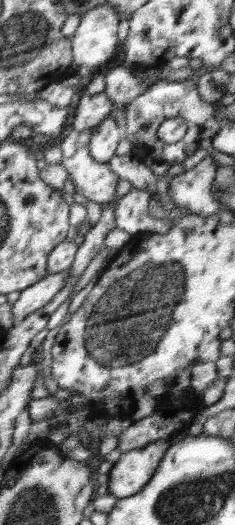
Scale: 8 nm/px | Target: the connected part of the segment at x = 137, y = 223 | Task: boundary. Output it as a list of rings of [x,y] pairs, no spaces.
[[[133,188],[117,201],[115,209],[116,227],[134,235],[139,232],[166,234],[174,223],[168,218],[158,219],[148,213],[151,193],[148,190]]]

